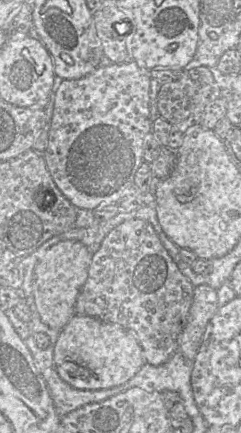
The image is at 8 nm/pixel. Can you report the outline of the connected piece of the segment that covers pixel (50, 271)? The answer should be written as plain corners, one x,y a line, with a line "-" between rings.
63,240
50,247
38,261
34,271
34,298
41,320
61,330
75,315
76,299
88,277
92,253
79,241

